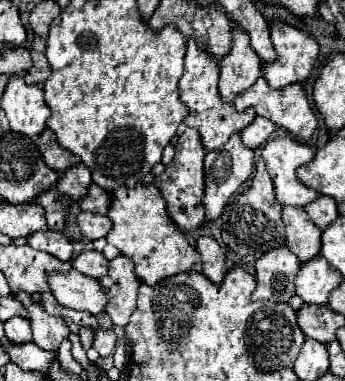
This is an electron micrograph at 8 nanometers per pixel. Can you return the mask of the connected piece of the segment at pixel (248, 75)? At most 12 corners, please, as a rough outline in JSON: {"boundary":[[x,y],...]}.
{"boundary":[[232,20],[220,58],[220,96],[232,102],[260,76],[250,38]]}

